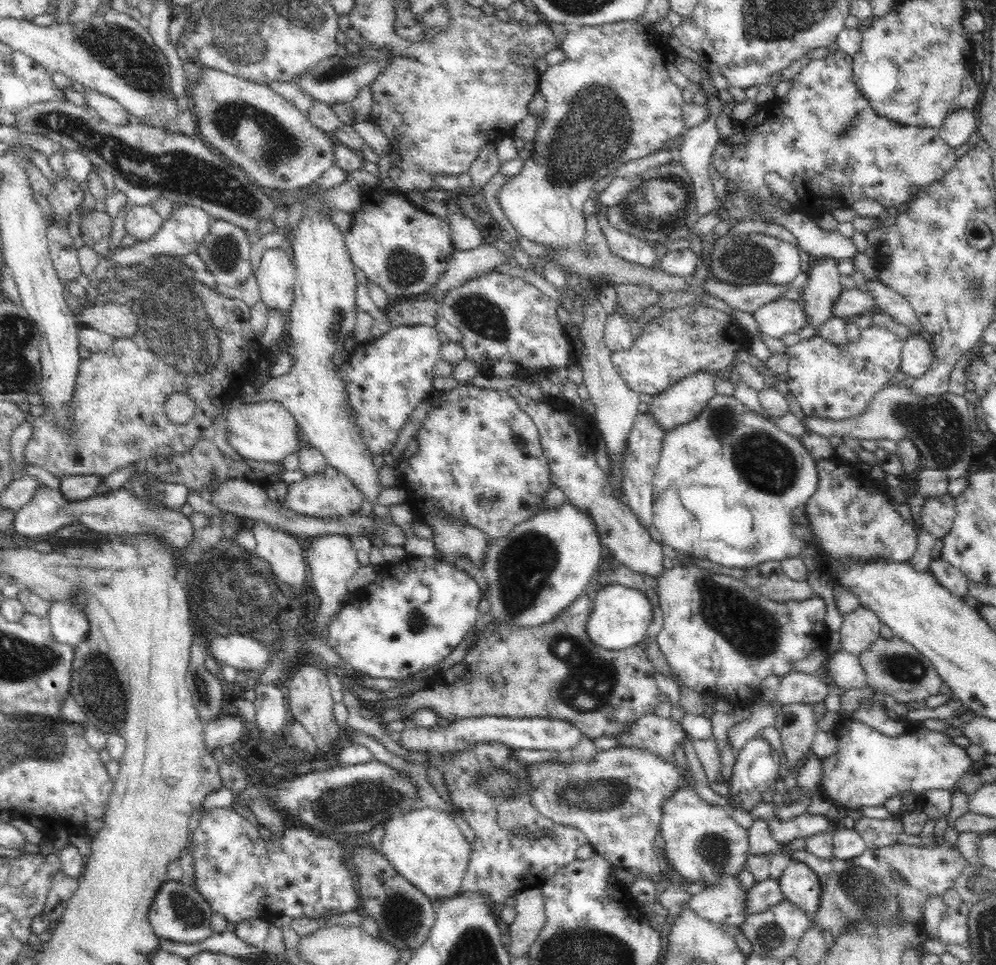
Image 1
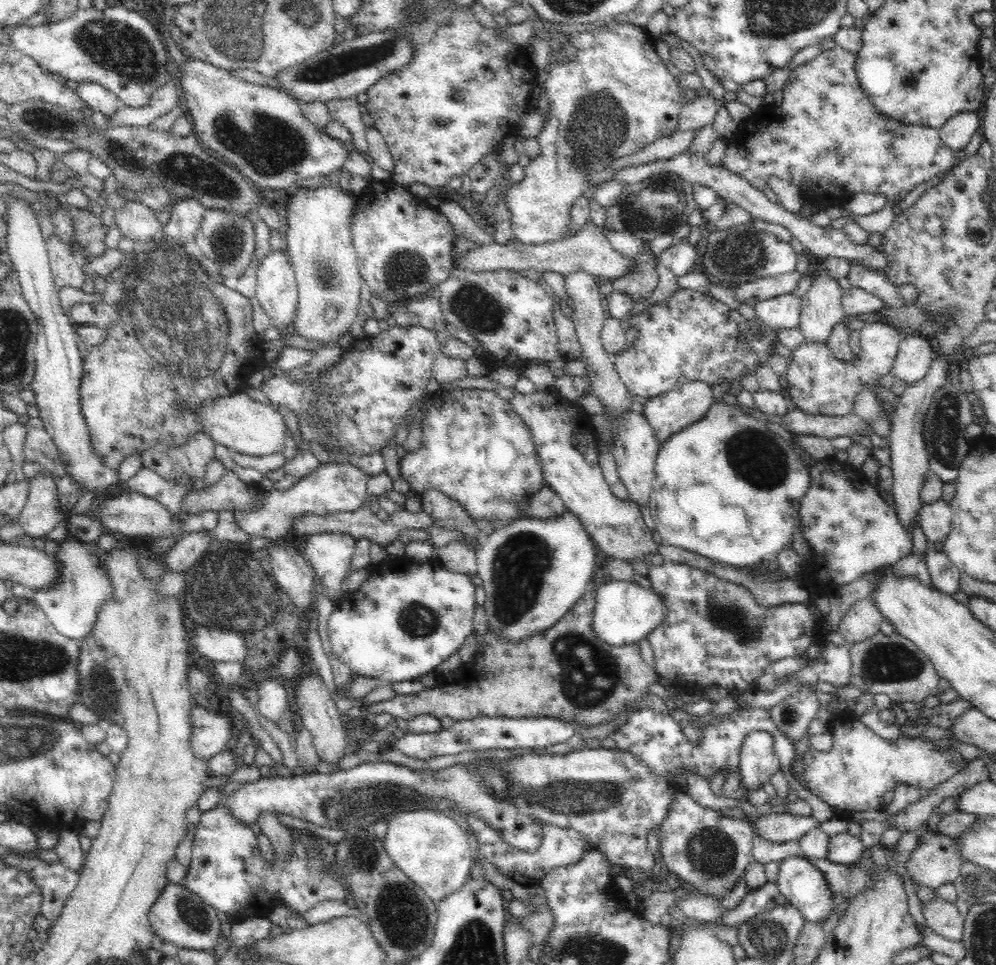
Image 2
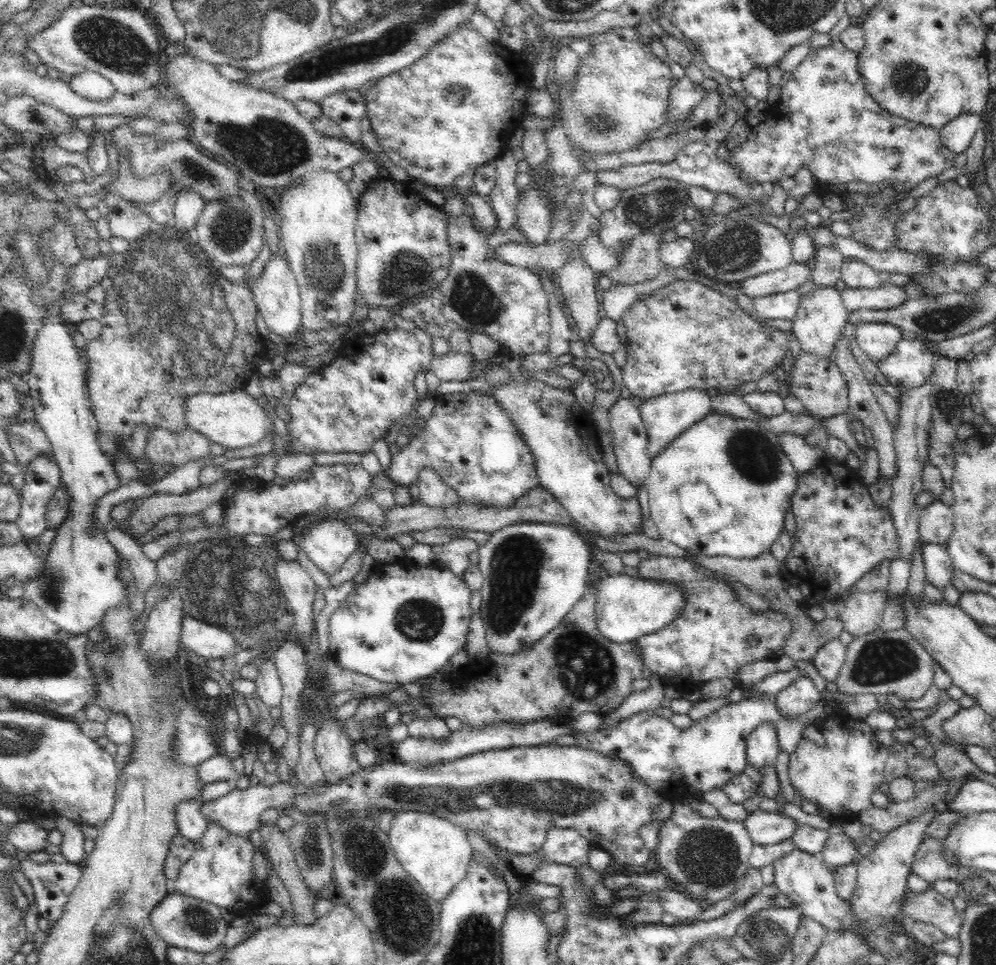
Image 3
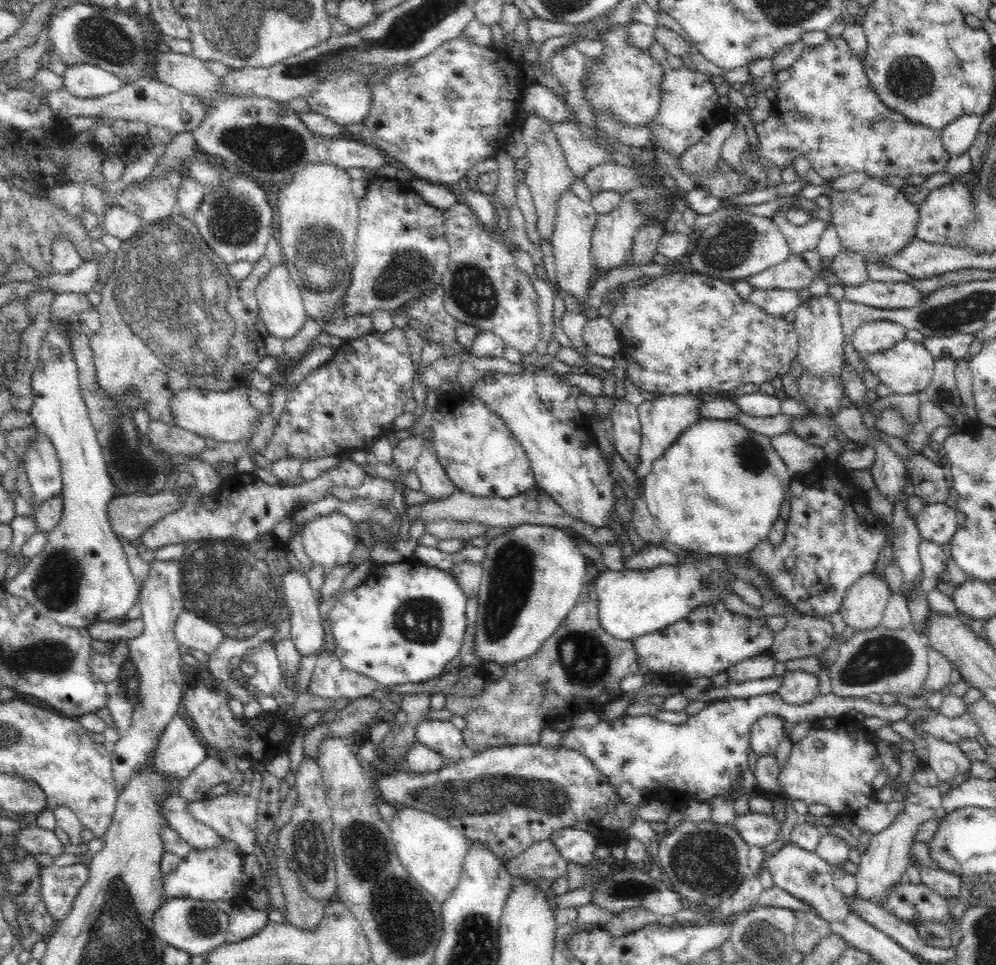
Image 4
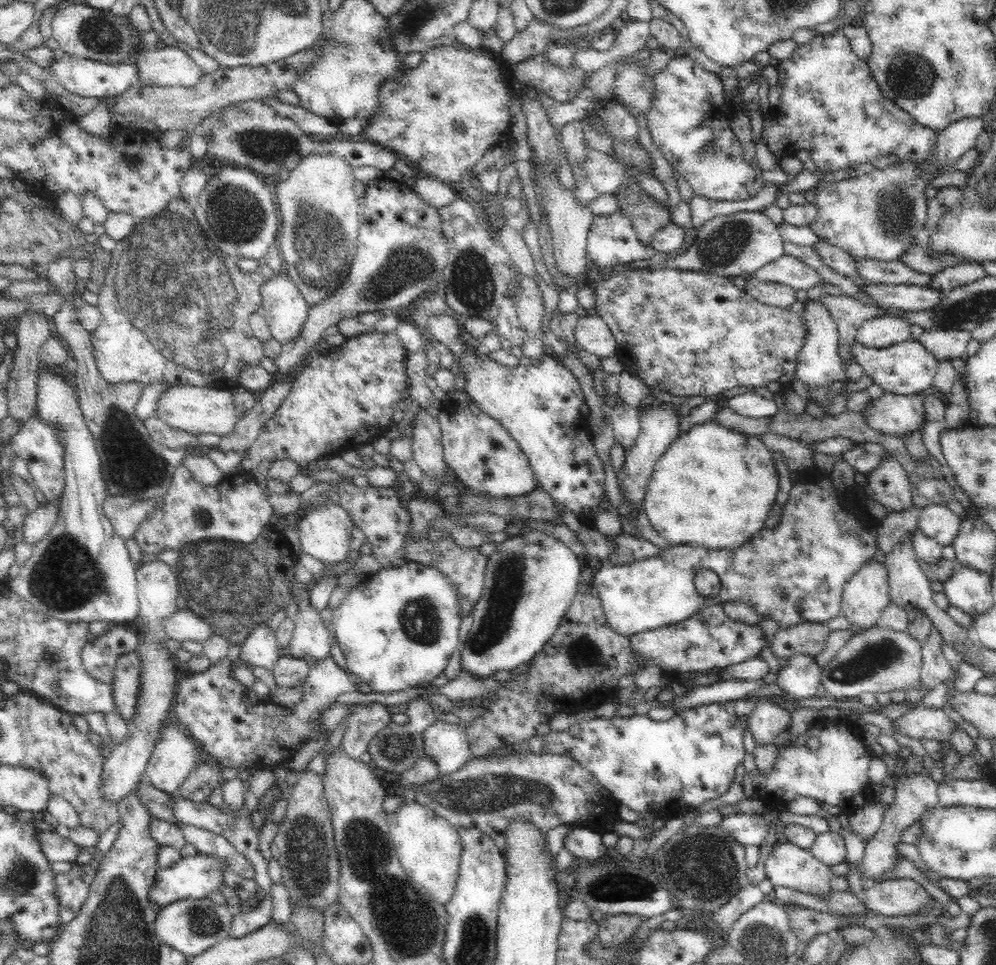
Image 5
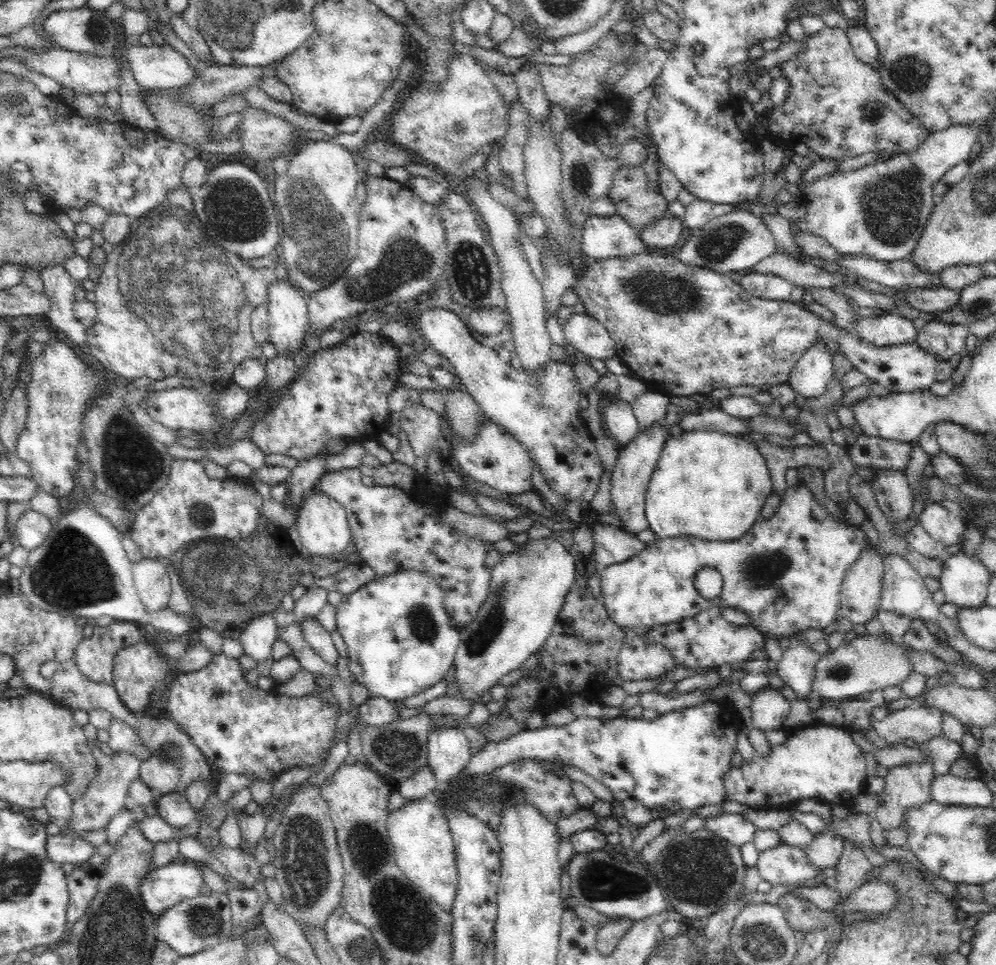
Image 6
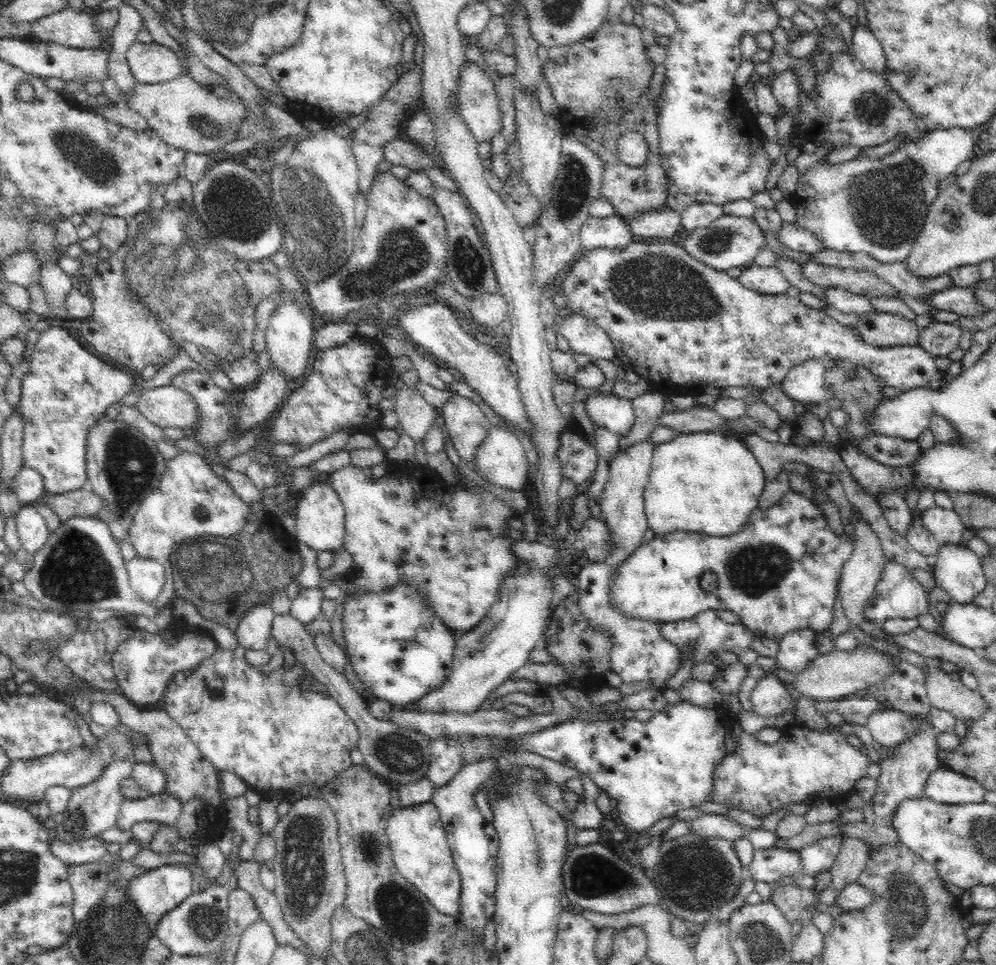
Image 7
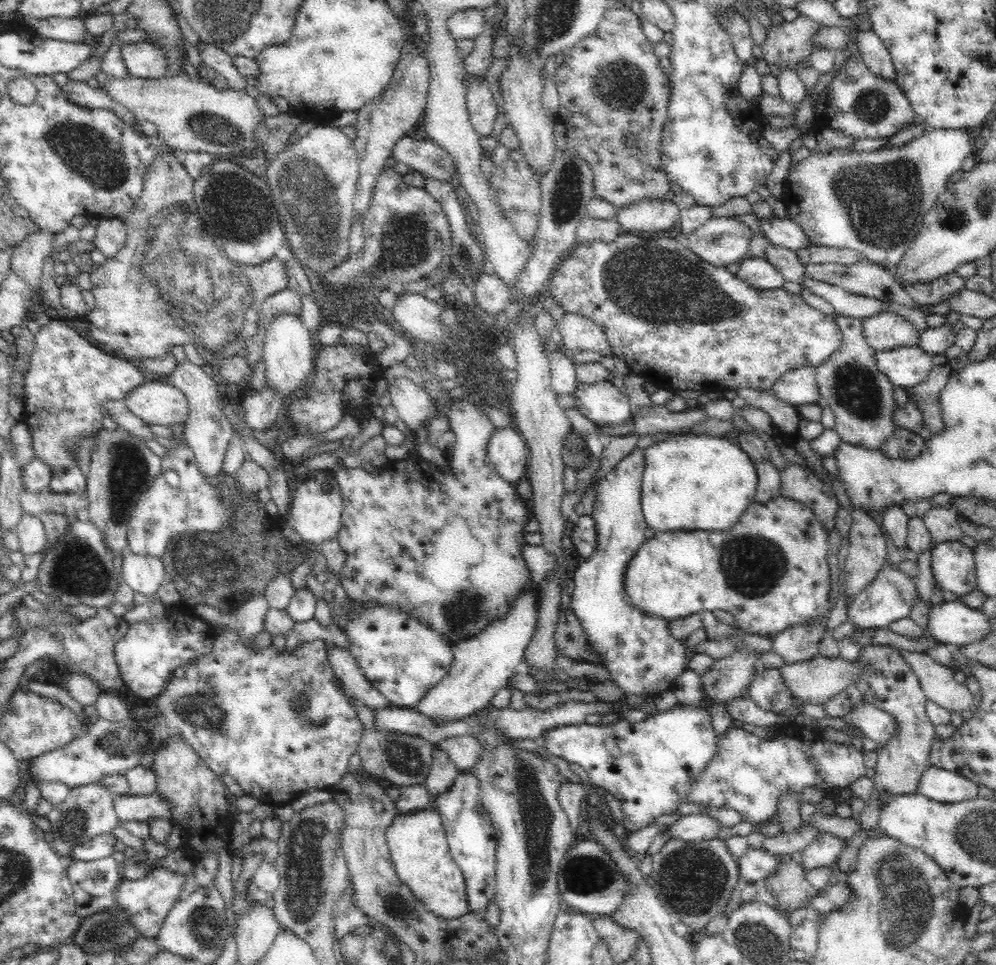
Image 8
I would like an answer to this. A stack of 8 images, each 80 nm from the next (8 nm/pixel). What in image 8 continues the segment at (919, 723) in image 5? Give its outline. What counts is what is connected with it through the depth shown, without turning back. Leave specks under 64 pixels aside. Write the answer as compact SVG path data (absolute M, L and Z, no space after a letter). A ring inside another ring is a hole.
M872 703L858 705L844 716L849 725L858 726L865 736L883 747L896 733L896 719Z

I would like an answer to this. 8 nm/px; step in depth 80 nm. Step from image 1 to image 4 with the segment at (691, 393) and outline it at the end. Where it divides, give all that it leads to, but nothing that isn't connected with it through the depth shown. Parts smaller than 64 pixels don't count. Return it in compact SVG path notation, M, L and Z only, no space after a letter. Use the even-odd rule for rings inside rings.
M658 395L652 400L644 400L637 406L642 425L642 448L640 461L635 468L635 475L641 482L650 474L652 464L681 436L691 425L701 418L704 396L700 395Z

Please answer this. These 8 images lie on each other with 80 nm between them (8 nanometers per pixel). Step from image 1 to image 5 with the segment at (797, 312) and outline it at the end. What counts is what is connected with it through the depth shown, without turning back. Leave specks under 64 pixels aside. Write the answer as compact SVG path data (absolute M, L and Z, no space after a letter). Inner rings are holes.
M747 277L745 292L753 300L768 305L770 308L788 310L797 302L796 291L790 286L776 283L764 283L758 279Z

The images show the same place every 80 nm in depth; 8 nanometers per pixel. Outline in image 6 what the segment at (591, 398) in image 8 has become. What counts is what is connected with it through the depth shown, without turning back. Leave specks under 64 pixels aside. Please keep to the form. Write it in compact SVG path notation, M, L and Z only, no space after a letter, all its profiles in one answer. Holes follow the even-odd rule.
M620 398L611 399L608 402L604 409L604 422L623 446L628 446L639 433L639 424L632 405Z

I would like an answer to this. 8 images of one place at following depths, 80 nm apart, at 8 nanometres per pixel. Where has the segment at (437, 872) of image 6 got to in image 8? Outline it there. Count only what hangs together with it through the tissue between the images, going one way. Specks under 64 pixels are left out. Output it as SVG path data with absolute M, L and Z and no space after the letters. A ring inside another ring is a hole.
M426 807L411 814L398 813L388 826L387 846L398 878L407 884L428 910L444 919L468 915L466 881L452 860L441 817L435 808Z

